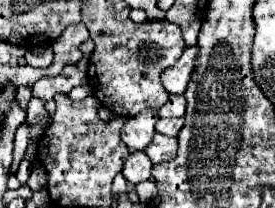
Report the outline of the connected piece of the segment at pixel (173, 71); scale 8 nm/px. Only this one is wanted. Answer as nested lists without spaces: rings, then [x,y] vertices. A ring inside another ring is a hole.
[[[193,45],[193,47],[185,47],[183,55],[179,57],[179,61],[169,67],[167,71],[163,71],[163,87],[169,91],[169,93],[175,93],[175,95],[181,95],[191,79],[191,71],[195,69],[195,57],[197,57],[197,51],[199,47]]]

